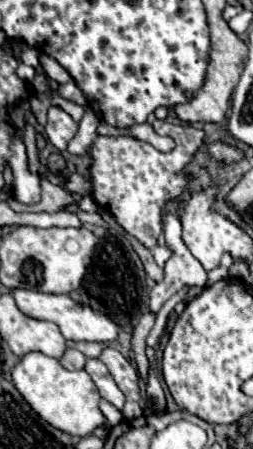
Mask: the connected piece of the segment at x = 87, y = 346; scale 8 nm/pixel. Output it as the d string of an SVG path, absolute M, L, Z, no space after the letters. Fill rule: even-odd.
M67 341L67 347L75 347L79 349L85 357L97 357L105 345L99 345L99 343L73 343L73 341Z

